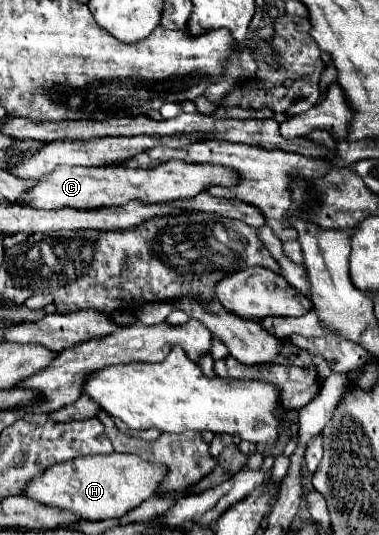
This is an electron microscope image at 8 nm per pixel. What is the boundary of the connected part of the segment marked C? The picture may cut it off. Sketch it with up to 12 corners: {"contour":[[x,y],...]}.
{"contour":[[169,160],[157,168],[61,166],[21,204],[101,208],[193,198],[235,172]]}

